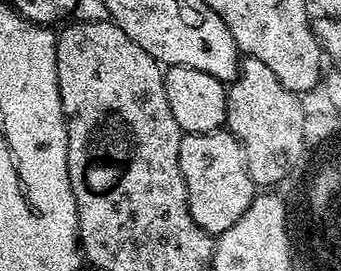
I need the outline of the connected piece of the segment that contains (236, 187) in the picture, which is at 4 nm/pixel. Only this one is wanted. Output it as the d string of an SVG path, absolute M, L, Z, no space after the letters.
M227 130L181 135L178 162L188 191L188 209L194 222L209 234L230 230L252 204L254 185L246 170L244 152Z

